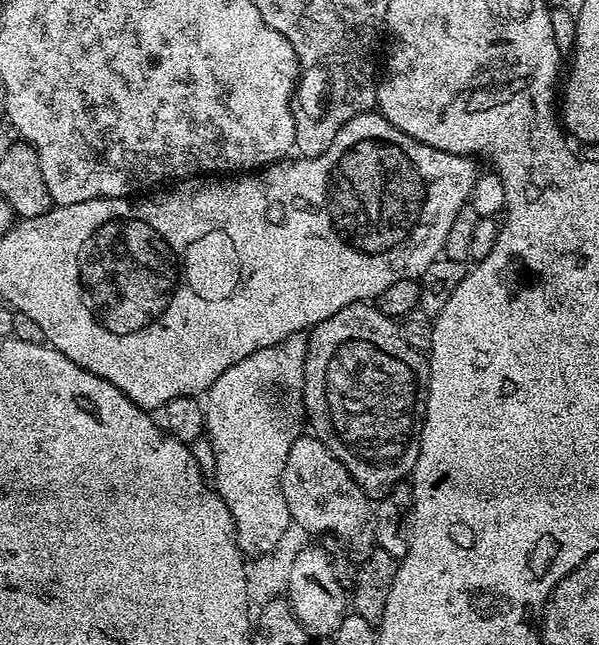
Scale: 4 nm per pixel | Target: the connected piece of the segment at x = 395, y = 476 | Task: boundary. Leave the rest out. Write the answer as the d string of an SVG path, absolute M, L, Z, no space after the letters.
M361 302L351 304L338 314L330 314L326 322L318 322L315 328L307 333L308 353L304 359L304 374L302 383L304 383L304 412L308 415L308 424L311 435L320 440L346 466L346 470L358 482L358 486L369 500L375 502L388 496L396 489L396 485L405 483L411 477L414 470L414 462L418 462L418 450L420 449L420 431L424 425L424 404L428 401L428 361L417 349L411 348L402 338L400 325L397 321L390 319L386 314L382 314L376 309L375 303Z

